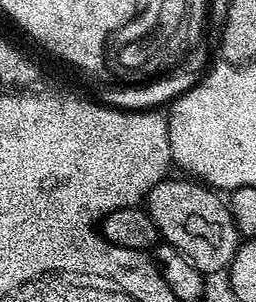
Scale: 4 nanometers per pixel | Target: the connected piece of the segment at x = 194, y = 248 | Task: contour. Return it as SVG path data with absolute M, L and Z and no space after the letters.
M173 177L162 178L161 182L155 184L155 188L151 188L151 192L147 195L149 215L151 220L155 220L162 239L179 252L183 252L183 256L187 256L187 260L191 260L191 264L195 264L195 268L199 268L201 273L206 276L217 274L220 270L221 273L228 271L239 245L237 226L229 211L228 201L216 189L210 188L200 181L190 180L188 177L185 177L186 179Z

